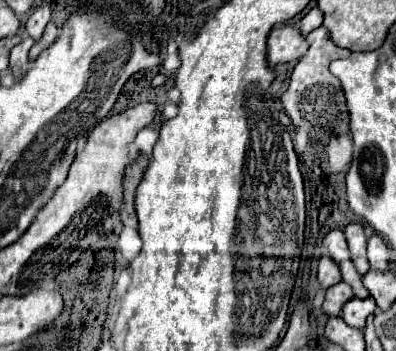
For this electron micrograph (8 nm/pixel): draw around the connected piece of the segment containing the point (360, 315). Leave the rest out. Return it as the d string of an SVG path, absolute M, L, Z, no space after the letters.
M353 297L351 301L347 301L347 305L343 305L343 311L341 311L341 317L345 319L347 325L355 327L355 329L363 329L365 327L365 319L377 309L375 305L375 299L373 297L367 297L367 299L359 299L359 297Z

